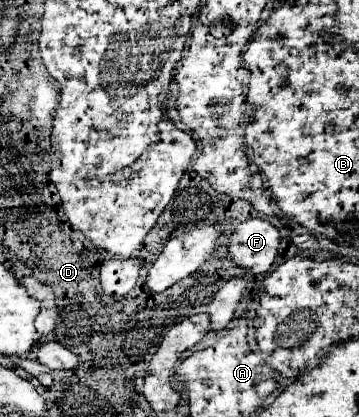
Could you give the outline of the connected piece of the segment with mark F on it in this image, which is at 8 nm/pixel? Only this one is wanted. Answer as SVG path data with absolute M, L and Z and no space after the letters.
M247 219L237 225L227 241L233 265L253 275L263 275L273 265L279 247L279 231L265 219Z

